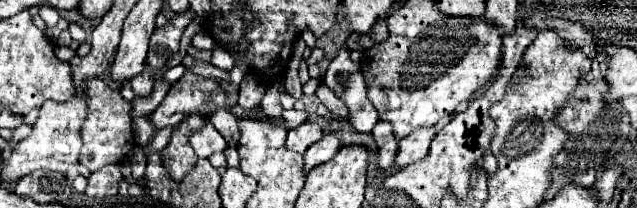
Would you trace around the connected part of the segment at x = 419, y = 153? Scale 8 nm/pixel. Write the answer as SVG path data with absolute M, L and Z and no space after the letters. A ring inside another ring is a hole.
M425 127L419 131L413 131L405 139L399 141L397 145L397 157L395 157L395 167L407 167L409 163L415 163L423 159L429 151L429 145L437 133L437 127Z

